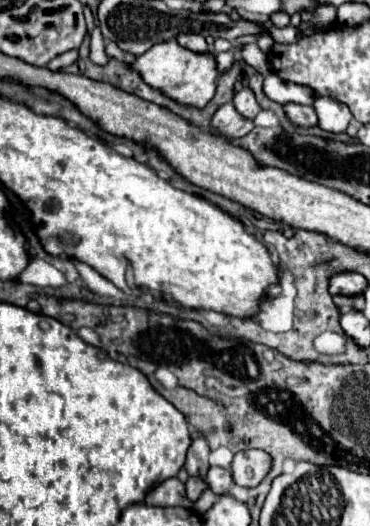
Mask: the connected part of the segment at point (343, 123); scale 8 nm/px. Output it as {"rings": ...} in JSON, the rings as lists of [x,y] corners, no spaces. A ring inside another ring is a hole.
{"rings":[[[318,96],[314,102],[314,108],[316,108],[318,120],[320,120],[318,126],[330,134],[344,132],[348,122],[352,120],[350,108],[328,96]]]}

